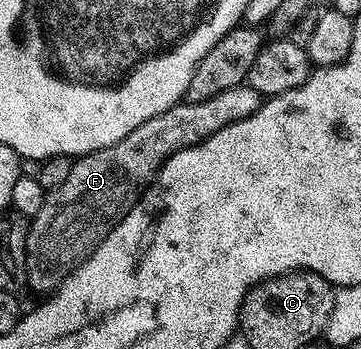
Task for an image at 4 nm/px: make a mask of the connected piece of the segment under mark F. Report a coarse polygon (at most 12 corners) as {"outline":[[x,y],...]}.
{"outline":[[248,83],[183,99],[76,158],[29,221],[28,288],[52,294],[163,161],[247,119]]}

